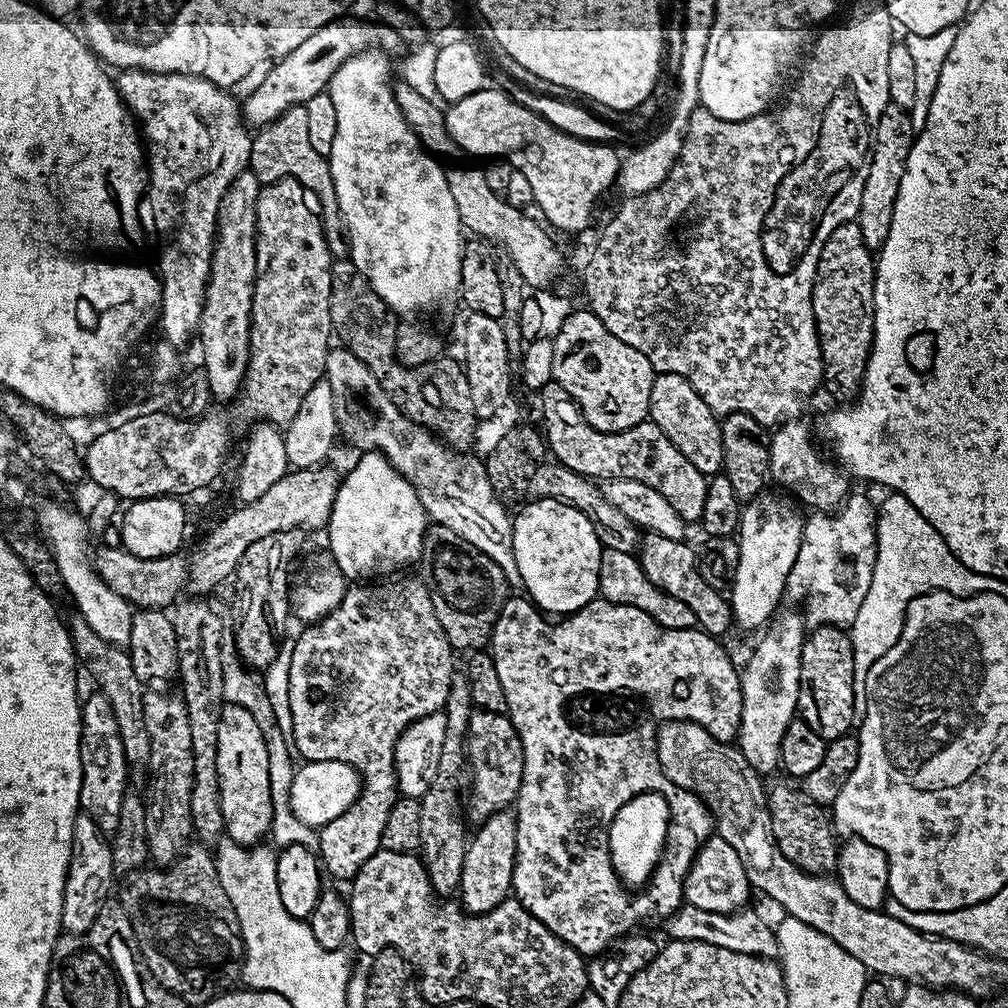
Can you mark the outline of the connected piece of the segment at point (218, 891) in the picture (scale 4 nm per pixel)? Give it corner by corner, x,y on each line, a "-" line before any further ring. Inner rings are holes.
189,843
170,865
141,867
126,885
128,889
118,899
134,926
150,974
166,991
178,994
189,1006
203,1006
237,987
244,962
240,923
222,890
215,855
203,843

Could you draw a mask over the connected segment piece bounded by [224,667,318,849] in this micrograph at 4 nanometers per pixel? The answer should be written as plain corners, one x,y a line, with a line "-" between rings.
229,667
227,669
224,682
224,699
232,704
241,704
243,708
250,710
250,714
254,714
254,722
258,722
258,730
262,730
262,738
266,742
272,810
272,820
269,828
270,837
272,836
273,840
271,843
277,849
285,848
291,844
301,844
307,848
315,849
318,844
317,833
313,828
300,821
293,814
292,807
288,804
288,791
292,785
292,773
294,771
294,763
292,764
293,749
288,747
285,739
282,738
282,732
277,726
272,704
268,700
268,694
264,692
263,679
251,671
241,668

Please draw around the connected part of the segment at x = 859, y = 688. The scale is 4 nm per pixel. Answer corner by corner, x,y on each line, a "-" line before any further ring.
892,492
884,501
879,501
876,514
876,561
872,567
870,590
866,590
866,598
862,598
858,618
854,618
854,622
850,625
854,650
854,706
857,713
863,714
866,710
866,674
870,666
874,666
874,662
882,658
882,654
886,654
886,650
890,650
894,642
898,642
904,629
902,618
898,618
898,622
896,618
894,620
888,618
888,622
880,622
878,608
888,604
888,612
890,612
890,606
906,606
890,604
890,594
888,594
890,582
910,580
910,578
920,578
920,580
938,578
944,580
944,584
948,582
950,588
954,589
954,586
960,588
960,584
954,582
960,580
960,568
956,568
956,563
959,561
958,557
949,550
946,541
938,534
938,530
934,530
934,526
930,526
930,522
922,518
919,510
902,493

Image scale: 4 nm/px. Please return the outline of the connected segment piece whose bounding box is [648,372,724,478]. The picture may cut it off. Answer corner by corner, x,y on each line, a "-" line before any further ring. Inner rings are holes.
669,372
653,375
648,415
651,423
656,424
658,430
662,430
662,434
666,434
670,442
674,442
676,449
687,460
694,462
694,466
698,466
698,470
705,476
711,478
723,469
721,421
710,410
710,406
702,402
698,390
694,390
694,386
690,386
686,378

